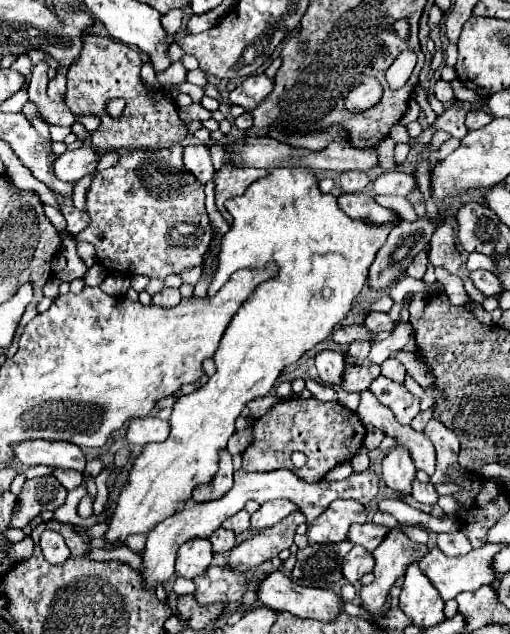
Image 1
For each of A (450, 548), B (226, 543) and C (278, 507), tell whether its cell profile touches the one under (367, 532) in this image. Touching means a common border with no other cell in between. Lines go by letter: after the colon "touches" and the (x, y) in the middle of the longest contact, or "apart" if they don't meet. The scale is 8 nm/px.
A: apart
B: apart
C: apart

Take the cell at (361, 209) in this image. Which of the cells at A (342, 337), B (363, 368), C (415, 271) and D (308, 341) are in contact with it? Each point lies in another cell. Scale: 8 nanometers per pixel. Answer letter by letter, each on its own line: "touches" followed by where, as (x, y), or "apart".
A: apart
B: apart
C: apart
D: touches (360, 218)

